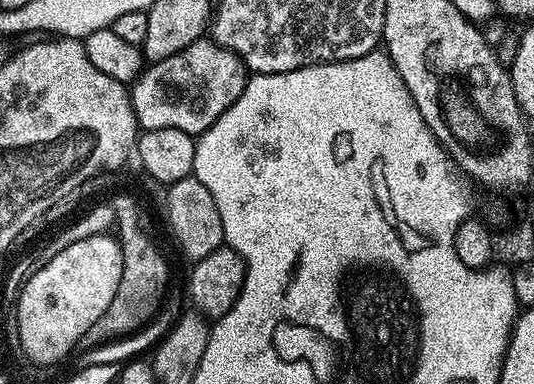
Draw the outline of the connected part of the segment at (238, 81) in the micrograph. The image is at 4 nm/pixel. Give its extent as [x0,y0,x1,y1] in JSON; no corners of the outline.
[129,39,246,135]

